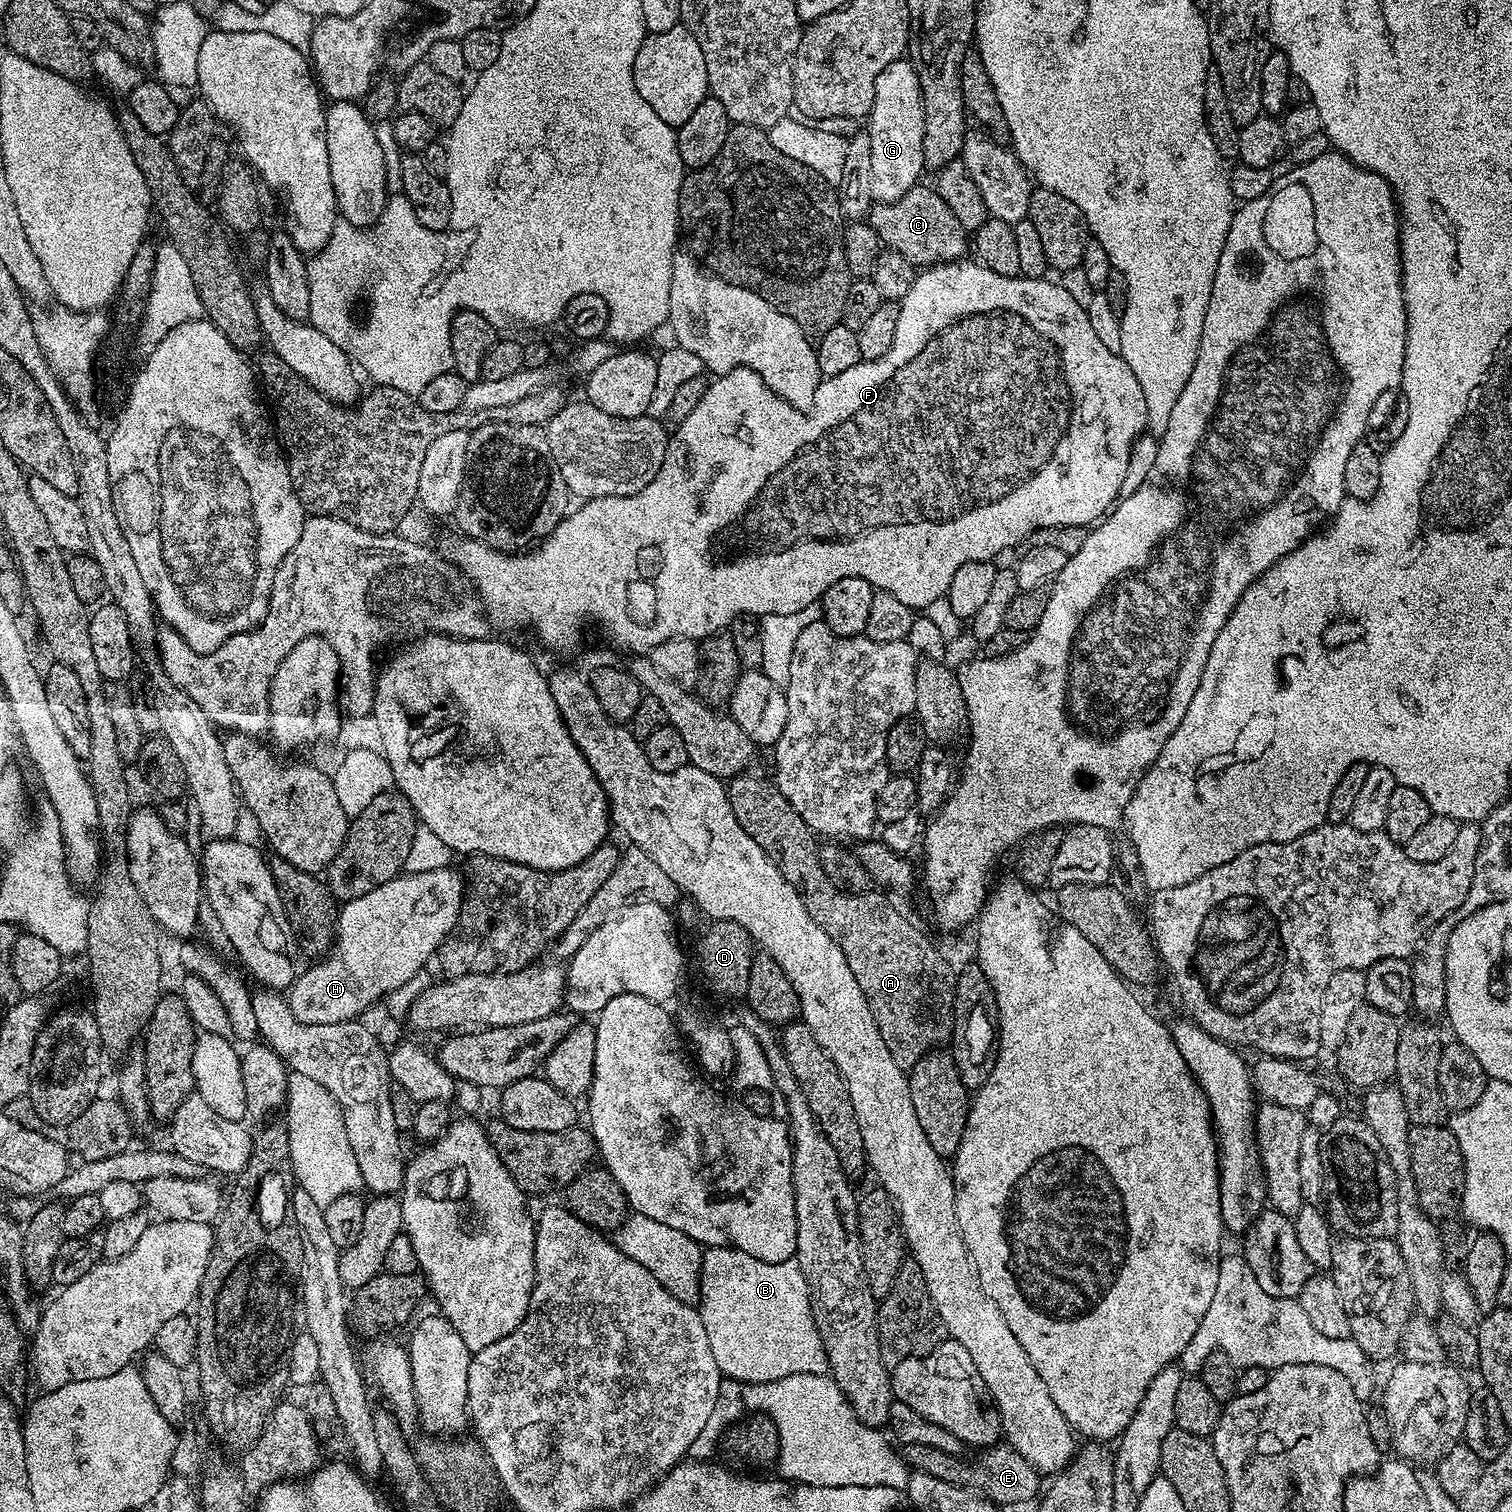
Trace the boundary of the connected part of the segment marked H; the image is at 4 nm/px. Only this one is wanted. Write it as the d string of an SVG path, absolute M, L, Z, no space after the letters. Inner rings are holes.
M449 866L429 872L399 874L368 894L345 903L336 918L336 940L330 954L317 959L308 969L297 975L286 999L294 1018L303 1024L333 1024L363 1017L363 1012L375 1000L383 1001L388 993L398 990L406 982L421 975L424 963L440 951L449 932L456 927L460 908L466 895L466 880Z

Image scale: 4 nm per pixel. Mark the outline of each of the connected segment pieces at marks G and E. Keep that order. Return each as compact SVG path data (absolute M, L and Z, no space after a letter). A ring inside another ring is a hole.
M901 58L890 62L882 74L878 74L878 82L874 82L874 106L866 117L866 131L870 138L870 190L873 201L889 204L911 188L921 183L920 175L926 172L924 155L922 154L922 138L924 137L924 107L918 74L911 60Z
M997 1442L983 1449L977 1460L942 1454L942 1450L934 1450L934 1446L917 1444L900 1444L898 1451L904 1460L904 1465L912 1472L930 1474L934 1478L942 1478L942 1482L950 1482L960 1488L973 1488L979 1495L991 1500L997 1506L1022 1504L1032 1498L1034 1500L1042 1488L1041 1473L1030 1466L1007 1442Z

